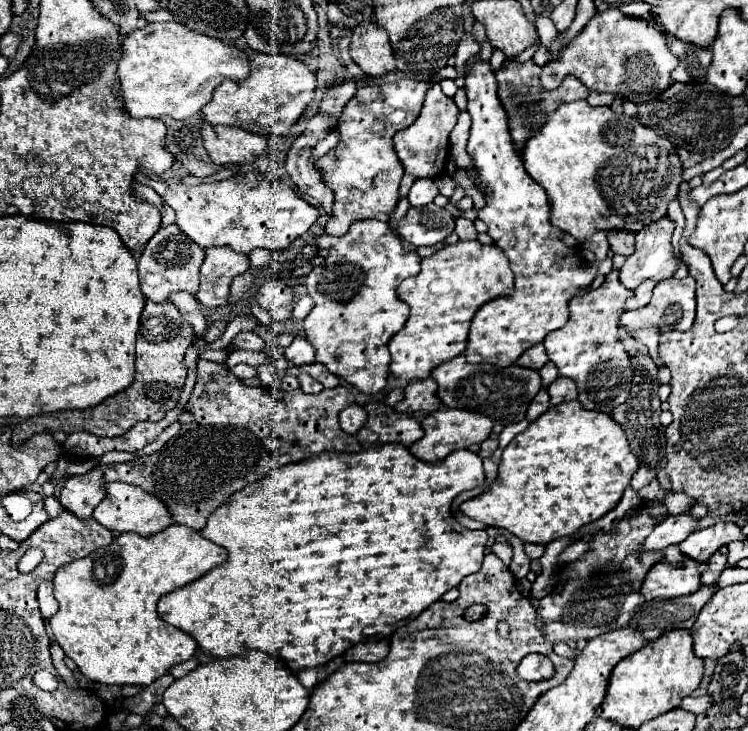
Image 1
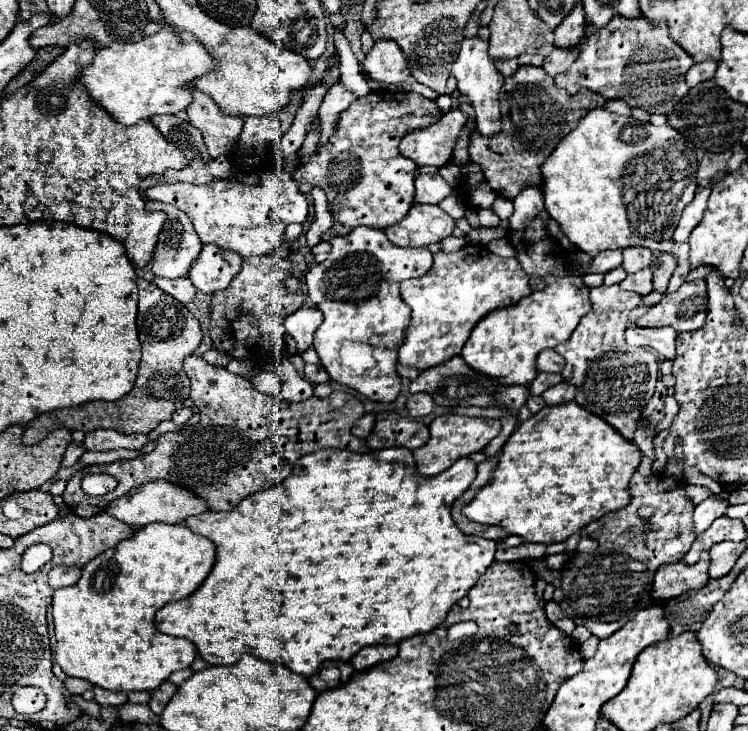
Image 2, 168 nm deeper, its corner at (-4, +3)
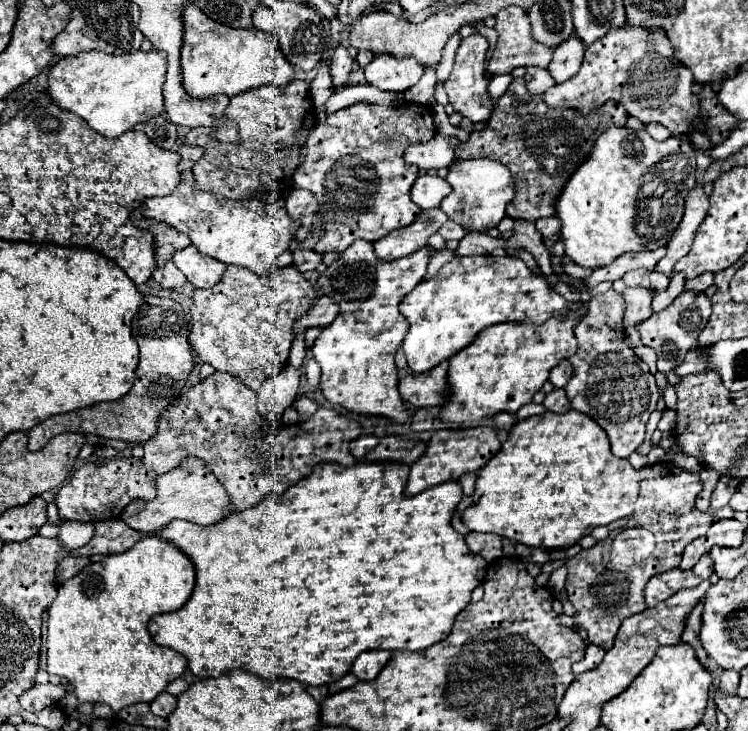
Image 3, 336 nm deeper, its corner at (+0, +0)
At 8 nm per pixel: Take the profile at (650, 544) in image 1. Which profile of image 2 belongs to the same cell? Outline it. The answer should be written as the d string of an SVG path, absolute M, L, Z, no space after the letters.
M709 496L707 500L703 500L701 504L697 504L695 508L695 532L701 534L709 528L709 524L717 518L721 518L729 508L729 502L723 502L719 496Z

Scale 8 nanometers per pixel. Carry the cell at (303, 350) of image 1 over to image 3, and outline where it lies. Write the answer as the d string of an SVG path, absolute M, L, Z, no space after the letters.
M319 297L317 303L309 309L309 313L305 313L305 317L299 317L293 323L293 335L299 335L309 327L325 327L333 323L337 313L337 305L329 297Z

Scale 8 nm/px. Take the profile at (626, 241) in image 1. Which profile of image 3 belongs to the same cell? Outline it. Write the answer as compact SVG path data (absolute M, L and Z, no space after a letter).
M647 269L629 271L629 273L625 273L623 281L625 281L627 285L641 285L641 287L647 287L647 289L651 289L651 283L649 283L649 271L647 271Z

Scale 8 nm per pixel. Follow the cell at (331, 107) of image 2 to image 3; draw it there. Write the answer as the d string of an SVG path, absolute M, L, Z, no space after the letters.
M339 45L337 51L333 53L333 59L331 59L331 79L333 79L333 89L343 87L345 81L349 81L351 65L353 65L351 55L347 53L347 49L345 49L343 45Z

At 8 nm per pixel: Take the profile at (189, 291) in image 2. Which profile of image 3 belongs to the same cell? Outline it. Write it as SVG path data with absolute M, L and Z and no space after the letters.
M169 261L165 267L159 267L153 271L153 279L161 289L177 289L187 283L185 275L175 267L173 261Z

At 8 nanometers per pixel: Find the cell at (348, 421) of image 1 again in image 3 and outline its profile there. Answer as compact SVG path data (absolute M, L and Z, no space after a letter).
M361 435L357 437L357 441L351 441L351 453L357 457L357 459L363 459L365 453L369 449L373 449L373 445L377 445L377 437L375 435Z

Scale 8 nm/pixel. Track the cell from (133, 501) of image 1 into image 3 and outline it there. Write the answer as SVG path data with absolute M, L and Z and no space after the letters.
M189 457L179 469L157 477L157 497L153 501L133 501L121 513L121 519L135 531L157 533L173 519L185 519L197 525L213 525L229 515L229 499L217 477L195 457Z

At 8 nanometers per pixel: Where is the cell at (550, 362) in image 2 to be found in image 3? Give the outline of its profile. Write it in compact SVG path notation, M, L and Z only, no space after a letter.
M565 359L565 361L559 361L551 371L549 371L549 381L555 385L555 387L563 387L567 383L567 379L571 377L573 369L571 369L571 363Z

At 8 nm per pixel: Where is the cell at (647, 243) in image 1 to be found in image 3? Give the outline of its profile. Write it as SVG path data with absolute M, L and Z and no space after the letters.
M627 287L623 291L623 299L627 303L627 309L625 309L625 325L627 327L631 327L635 323L641 323L647 317L651 317L651 299L653 299L653 293L649 289Z

